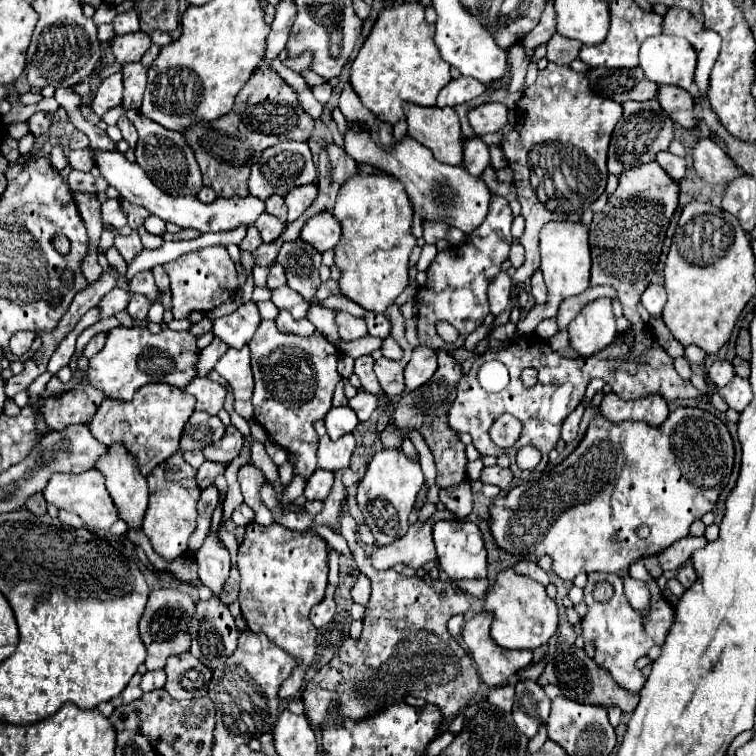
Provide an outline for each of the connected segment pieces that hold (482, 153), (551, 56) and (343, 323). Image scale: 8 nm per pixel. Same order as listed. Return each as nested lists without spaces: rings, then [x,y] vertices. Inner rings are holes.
[[[472,137],[466,141],[464,145],[464,165],[466,171],[480,177],[482,171],[488,167],[490,163],[490,151],[488,145],[480,139],[480,137]]]
[[[556,33],[548,41],[548,61],[556,65],[570,65],[578,57],[580,47],[582,47],[580,41],[574,41],[574,39],[568,39]]]
[[[336,311],[336,325],[338,325],[338,335],[342,341],[354,341],[368,335],[366,321],[344,311]]]

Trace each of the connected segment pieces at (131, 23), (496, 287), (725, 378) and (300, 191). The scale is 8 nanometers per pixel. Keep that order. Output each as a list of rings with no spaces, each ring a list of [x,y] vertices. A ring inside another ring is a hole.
[[[134,9],[130,11],[124,11],[124,13],[118,13],[112,21],[114,25],[114,31],[116,35],[126,35],[126,33],[136,33],[140,31],[140,19],[138,19],[138,13]]]
[[[502,271],[498,277],[494,277],[494,281],[488,287],[488,301],[490,301],[490,313],[500,315],[508,303],[510,303],[510,277]]]
[[[722,359],[722,361],[714,361],[708,369],[708,377],[712,383],[716,383],[718,387],[724,387],[726,383],[730,383],[734,379],[734,367],[732,367],[732,361],[728,359]]]
[[[302,185],[298,189],[292,189],[284,199],[288,205],[288,223],[292,223],[294,219],[298,219],[316,199],[318,189],[316,185]]]

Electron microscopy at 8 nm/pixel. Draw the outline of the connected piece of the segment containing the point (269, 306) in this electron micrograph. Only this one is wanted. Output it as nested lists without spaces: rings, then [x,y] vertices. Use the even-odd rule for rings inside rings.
[[[258,301],[256,305],[258,305],[258,311],[260,311],[262,319],[276,319],[278,307],[272,301]]]

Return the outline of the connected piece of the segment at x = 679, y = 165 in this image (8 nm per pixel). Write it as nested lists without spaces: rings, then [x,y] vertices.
[[[664,151],[656,157],[656,163],[674,179],[674,181],[680,181],[684,177],[684,171],[686,171],[686,161],[682,157],[676,157],[672,155],[670,151]]]

